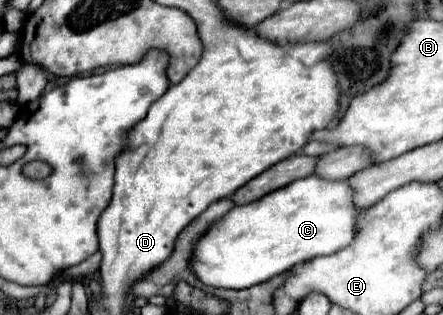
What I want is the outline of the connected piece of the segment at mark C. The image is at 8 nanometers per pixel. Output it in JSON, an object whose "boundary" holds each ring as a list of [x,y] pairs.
{"boundary":[[[311,174],[263,196],[261,200],[233,208],[195,244],[191,270],[207,286],[233,290],[251,288],[253,284],[267,282],[301,262],[327,256],[349,246],[357,234],[357,218],[361,212],[363,210],[353,204],[353,188],[347,180],[321,180],[321,176]]]}

